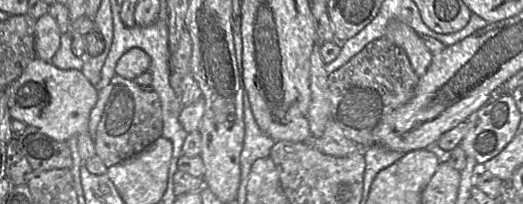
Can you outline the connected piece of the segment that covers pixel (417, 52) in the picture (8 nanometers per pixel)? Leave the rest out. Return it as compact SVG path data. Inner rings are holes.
M392 21L386 27L384 38L405 52L419 77L425 74L433 54L425 45L423 38L410 26L402 21Z

